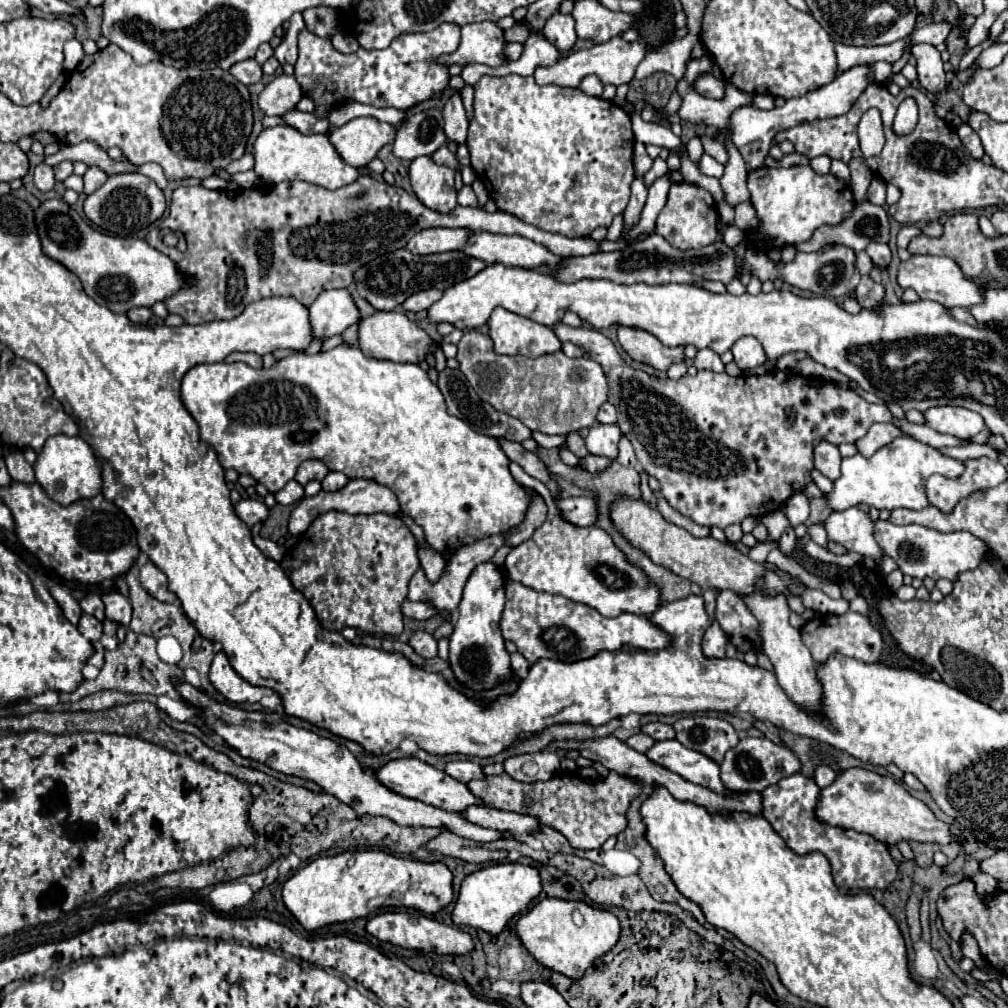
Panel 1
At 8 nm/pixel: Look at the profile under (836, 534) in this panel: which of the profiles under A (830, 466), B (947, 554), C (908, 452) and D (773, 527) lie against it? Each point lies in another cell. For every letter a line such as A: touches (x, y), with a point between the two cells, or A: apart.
A: apart
B: touches (875, 540)
C: touches (845, 509)
D: apart

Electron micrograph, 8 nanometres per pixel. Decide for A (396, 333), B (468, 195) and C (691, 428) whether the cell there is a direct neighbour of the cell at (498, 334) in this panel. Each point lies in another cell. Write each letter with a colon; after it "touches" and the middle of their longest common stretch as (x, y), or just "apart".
A: apart
B: apart
C: touches (556, 336)

